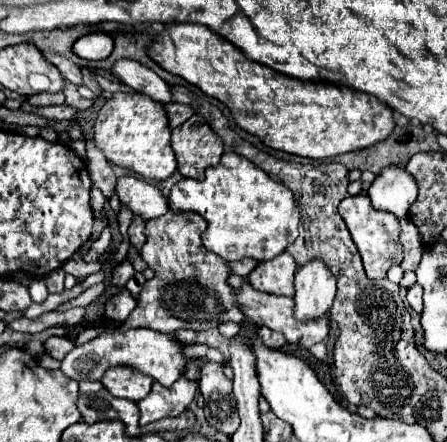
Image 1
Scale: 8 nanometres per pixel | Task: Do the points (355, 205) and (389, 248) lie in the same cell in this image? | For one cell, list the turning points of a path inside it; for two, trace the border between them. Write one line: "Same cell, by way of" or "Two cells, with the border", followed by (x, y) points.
Same cell, by way of (364, 235)

